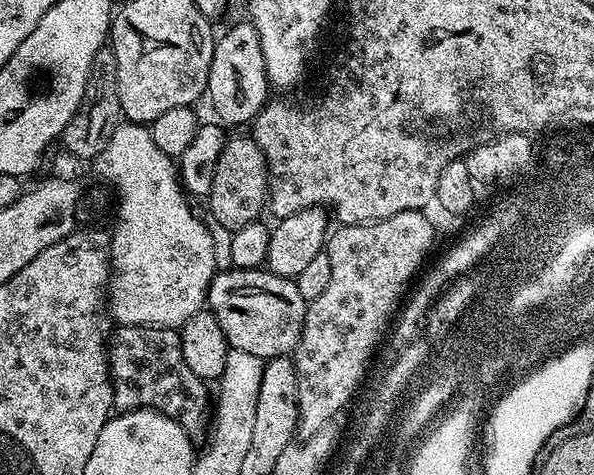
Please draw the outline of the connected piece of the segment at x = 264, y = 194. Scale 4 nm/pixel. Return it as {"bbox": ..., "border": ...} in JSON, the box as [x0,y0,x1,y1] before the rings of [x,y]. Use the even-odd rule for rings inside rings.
{"bbox":[206,138,268,233],"border":[[[229,138],[222,149],[222,157],[218,157],[218,165],[214,169],[214,181],[210,181],[210,193],[206,197],[208,211],[212,214],[211,222],[225,227],[228,233],[242,229],[242,225],[250,225],[265,214],[268,202],[268,166],[262,149],[255,139]]]}

